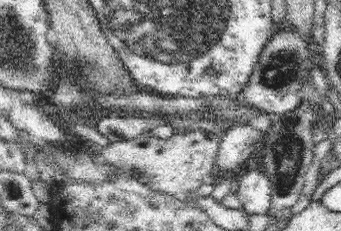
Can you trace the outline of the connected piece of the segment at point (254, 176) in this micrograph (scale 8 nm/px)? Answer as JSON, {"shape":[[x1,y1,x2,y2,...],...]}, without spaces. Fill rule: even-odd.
{"shape":[[244,170,239,178,237,196,248,214,268,214,271,203,271,183,259,170]]}

